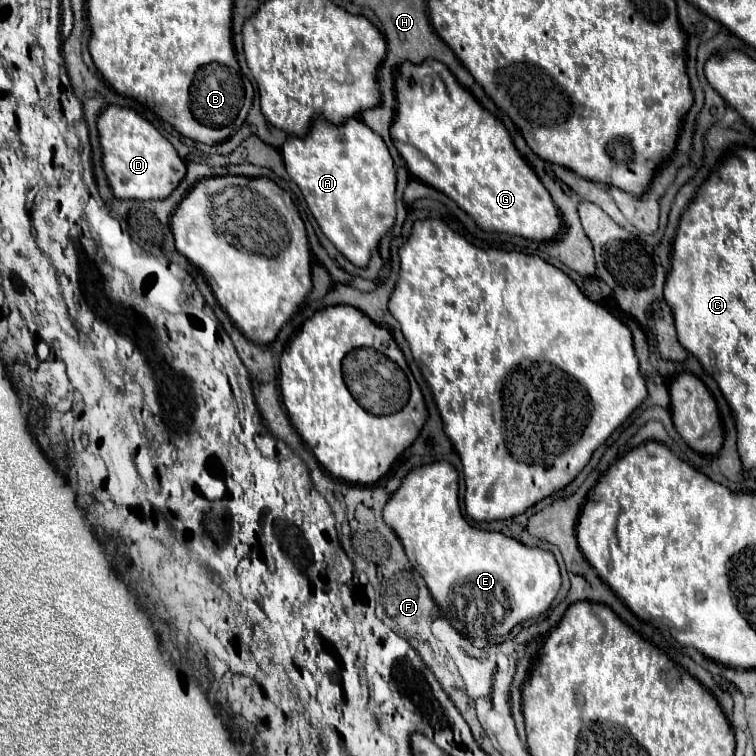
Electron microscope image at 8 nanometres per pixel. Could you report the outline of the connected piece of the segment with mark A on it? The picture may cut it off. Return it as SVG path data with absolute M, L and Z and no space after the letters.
M316 117L304 137L288 137L280 151L322 233L352 265L366 267L380 237L396 219L396 171L386 143L356 117L342 125Z

